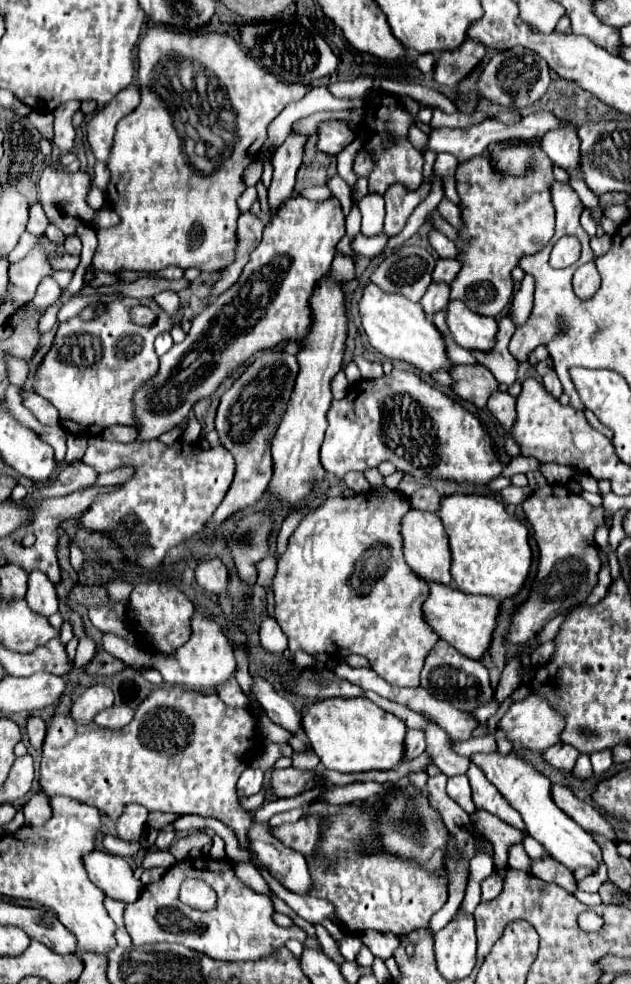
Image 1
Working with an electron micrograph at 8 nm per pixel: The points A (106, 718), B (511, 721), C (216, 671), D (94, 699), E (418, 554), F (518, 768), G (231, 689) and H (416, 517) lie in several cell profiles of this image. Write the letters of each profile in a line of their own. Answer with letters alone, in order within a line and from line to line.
A
B
C
D
E H
F
G

